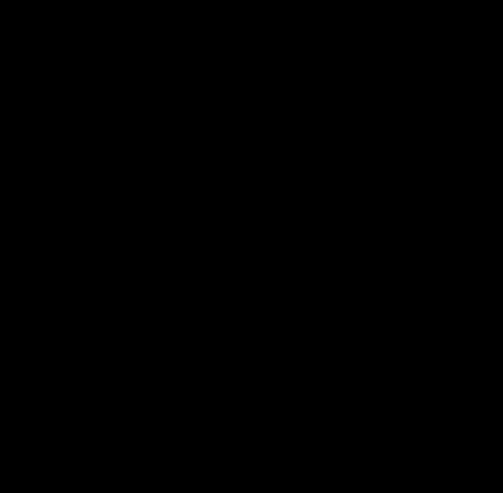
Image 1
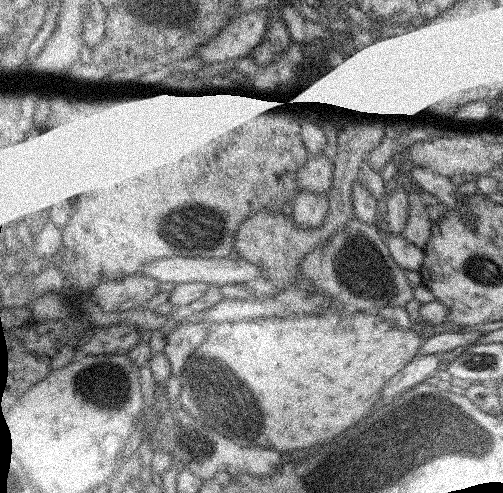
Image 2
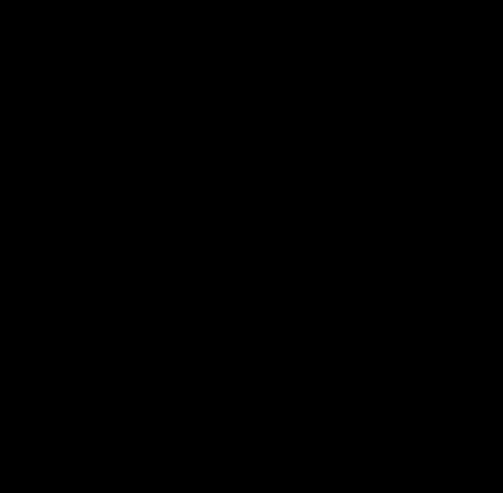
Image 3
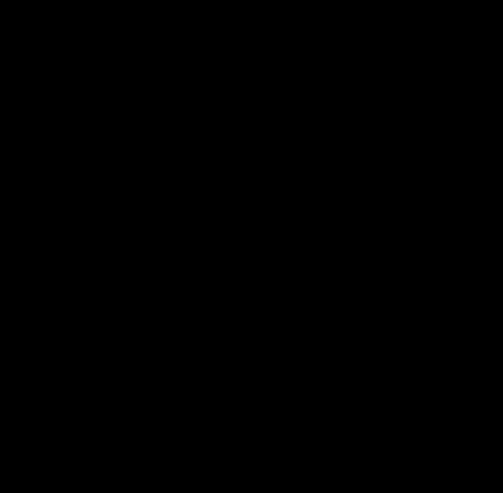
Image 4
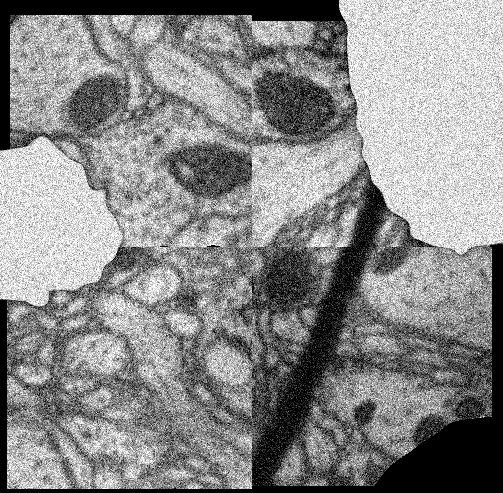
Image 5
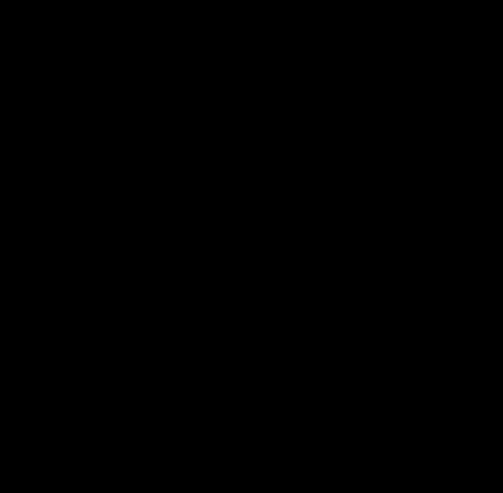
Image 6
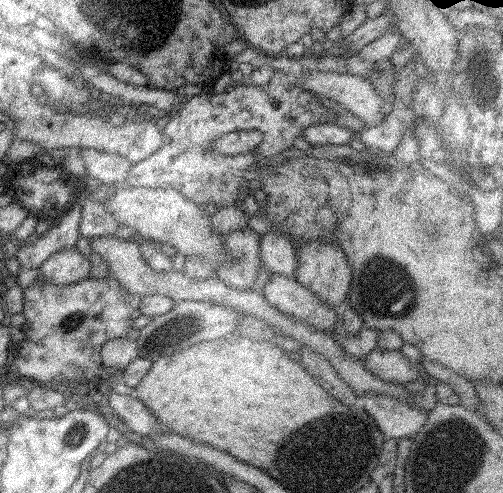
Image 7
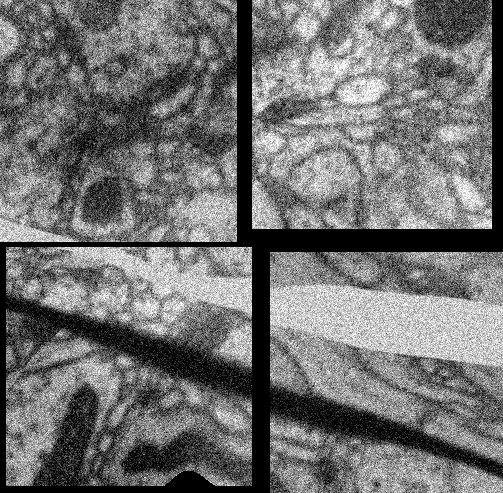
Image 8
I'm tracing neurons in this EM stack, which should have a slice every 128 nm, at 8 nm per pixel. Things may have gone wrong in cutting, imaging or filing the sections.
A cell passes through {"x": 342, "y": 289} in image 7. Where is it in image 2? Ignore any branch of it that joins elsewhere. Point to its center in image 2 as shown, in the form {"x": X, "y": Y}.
{"x": 273, "y": 243}

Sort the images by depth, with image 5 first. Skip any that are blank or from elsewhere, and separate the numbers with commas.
5, 8, 7, 2

